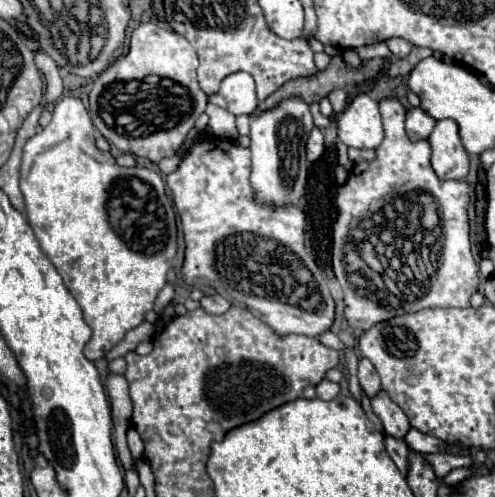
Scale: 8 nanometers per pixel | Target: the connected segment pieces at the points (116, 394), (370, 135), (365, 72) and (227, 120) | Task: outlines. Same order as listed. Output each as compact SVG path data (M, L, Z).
M108 375L106 389L110 395L112 421L114 421L114 439L112 441L114 441L122 467L128 471L128 469L136 467L136 459L130 455L130 449L126 443L126 431L130 427L130 417L132 417L132 405L130 405L126 379L122 375Z
M360 93L338 115L338 139L346 147L376 149L384 139L378 101Z
M334 57L324 71L318 71L318 75L292 79L286 85L282 85L274 95L270 95L266 101L258 105L258 111L274 109L280 101L290 97L300 97L308 105L320 103L320 99L328 97L328 93L332 93L334 89L344 89L364 81L372 81L382 71L382 65L384 65L384 59L376 57L366 61L366 65L360 71L352 71L344 65L342 57Z
M208 103L206 113L210 117L210 129L218 139L228 139L228 141L236 141L238 139L238 131L234 125L234 115L222 107L216 107L212 103Z

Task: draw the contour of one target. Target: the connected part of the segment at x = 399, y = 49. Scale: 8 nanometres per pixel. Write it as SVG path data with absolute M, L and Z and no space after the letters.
M398 37L388 39L388 41L386 41L386 45L388 45L388 49L390 49L396 57L406 57L406 55L410 53L410 49L412 49L412 45L410 45L408 41L398 39Z

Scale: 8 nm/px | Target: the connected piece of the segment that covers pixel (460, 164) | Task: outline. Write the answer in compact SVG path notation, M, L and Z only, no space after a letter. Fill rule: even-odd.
M452 119L436 123L428 137L432 147L430 165L440 179L464 179L468 173L468 153L458 137L458 125Z

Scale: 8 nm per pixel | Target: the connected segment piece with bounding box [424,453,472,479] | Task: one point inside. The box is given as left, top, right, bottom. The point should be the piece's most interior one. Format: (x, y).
(441, 462)

